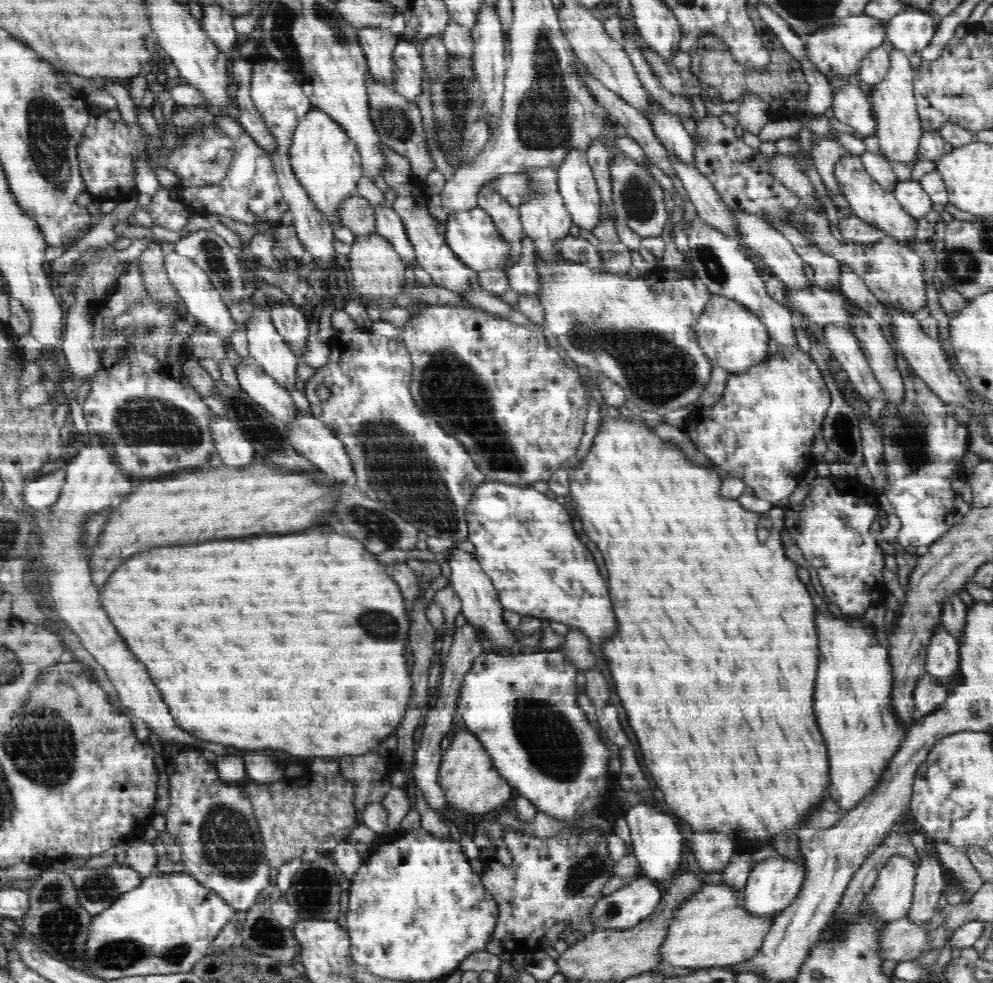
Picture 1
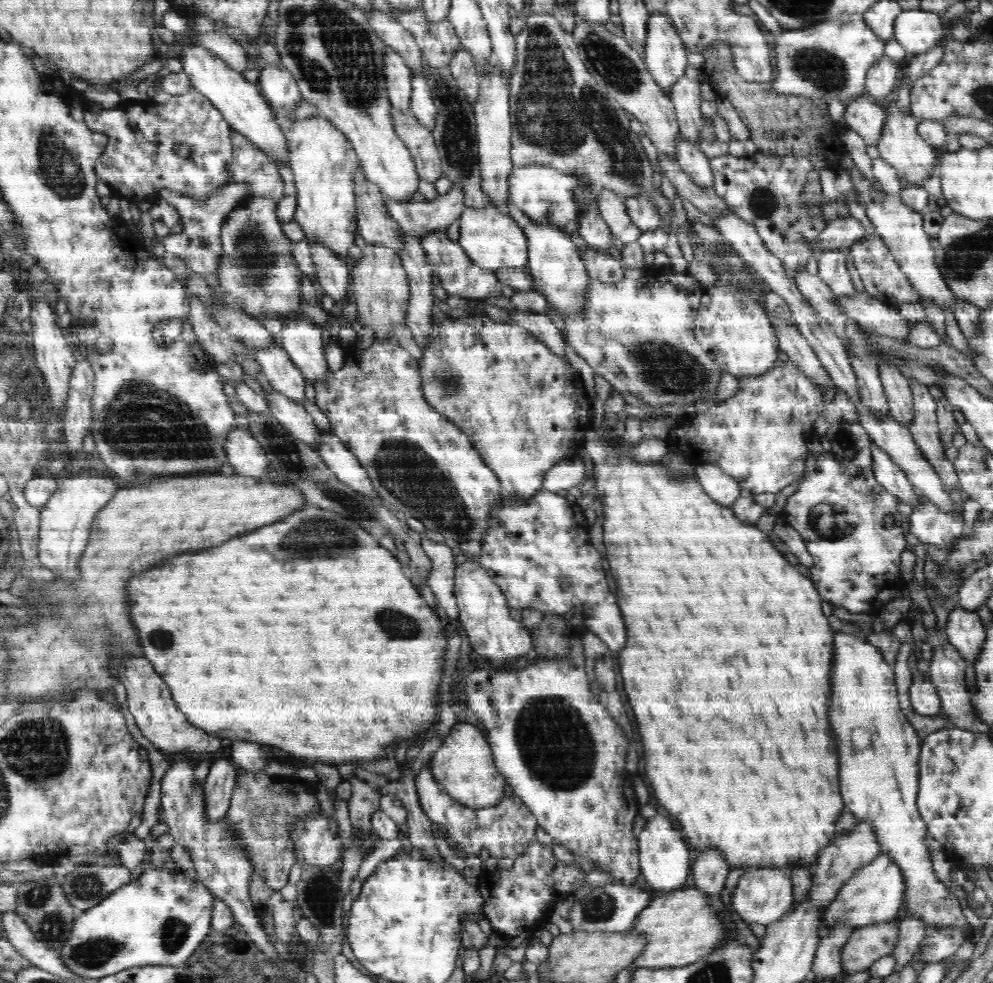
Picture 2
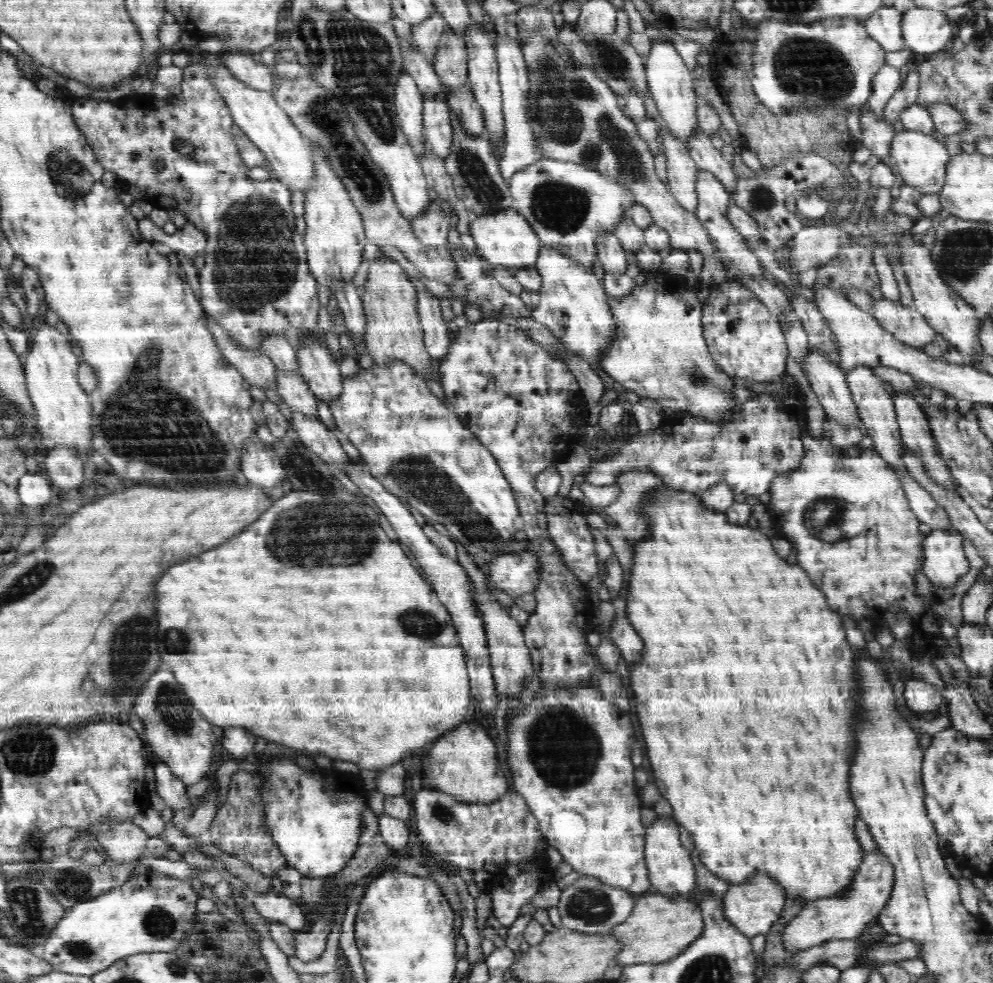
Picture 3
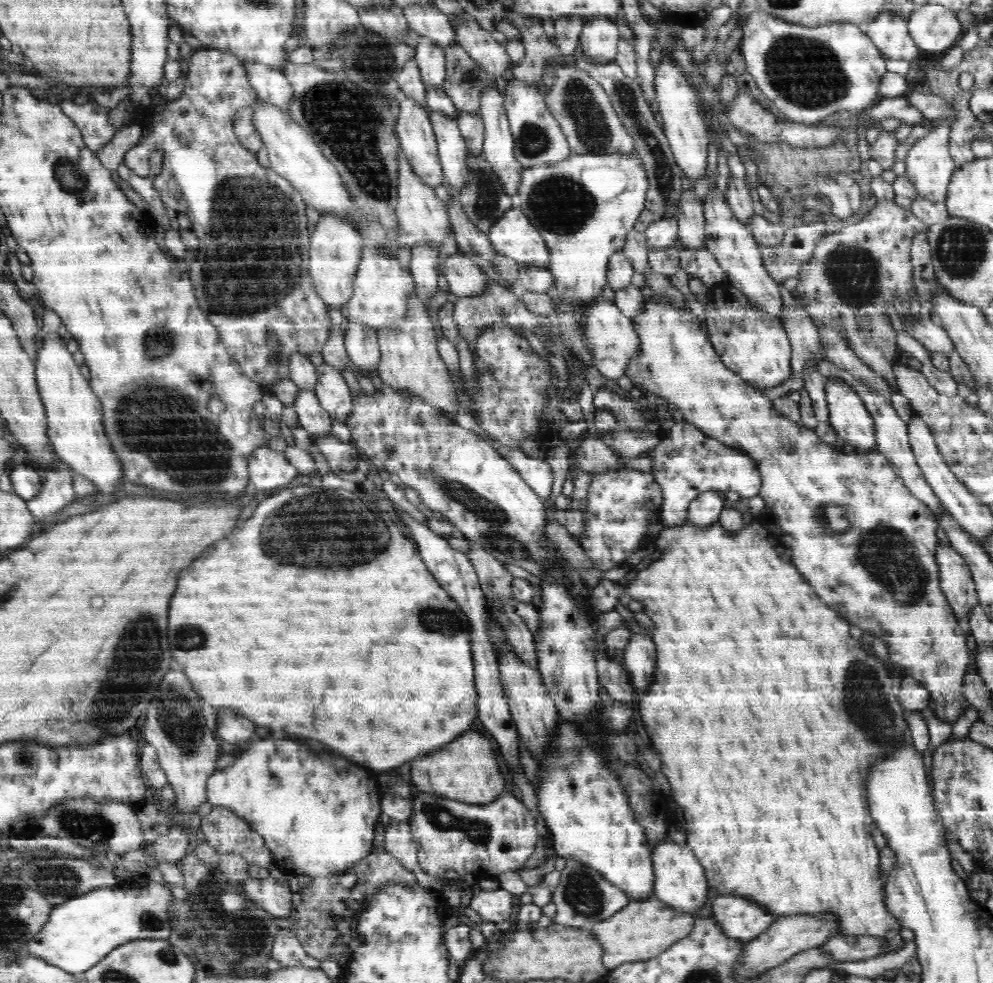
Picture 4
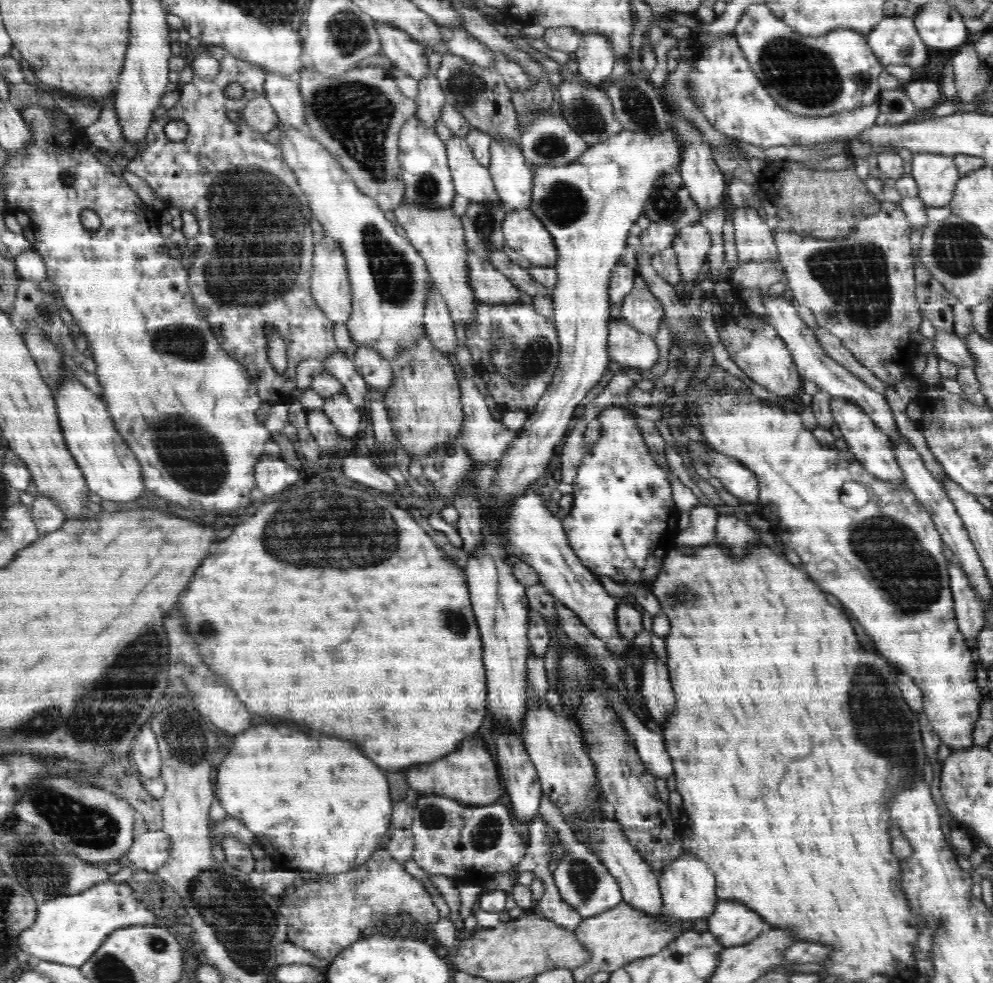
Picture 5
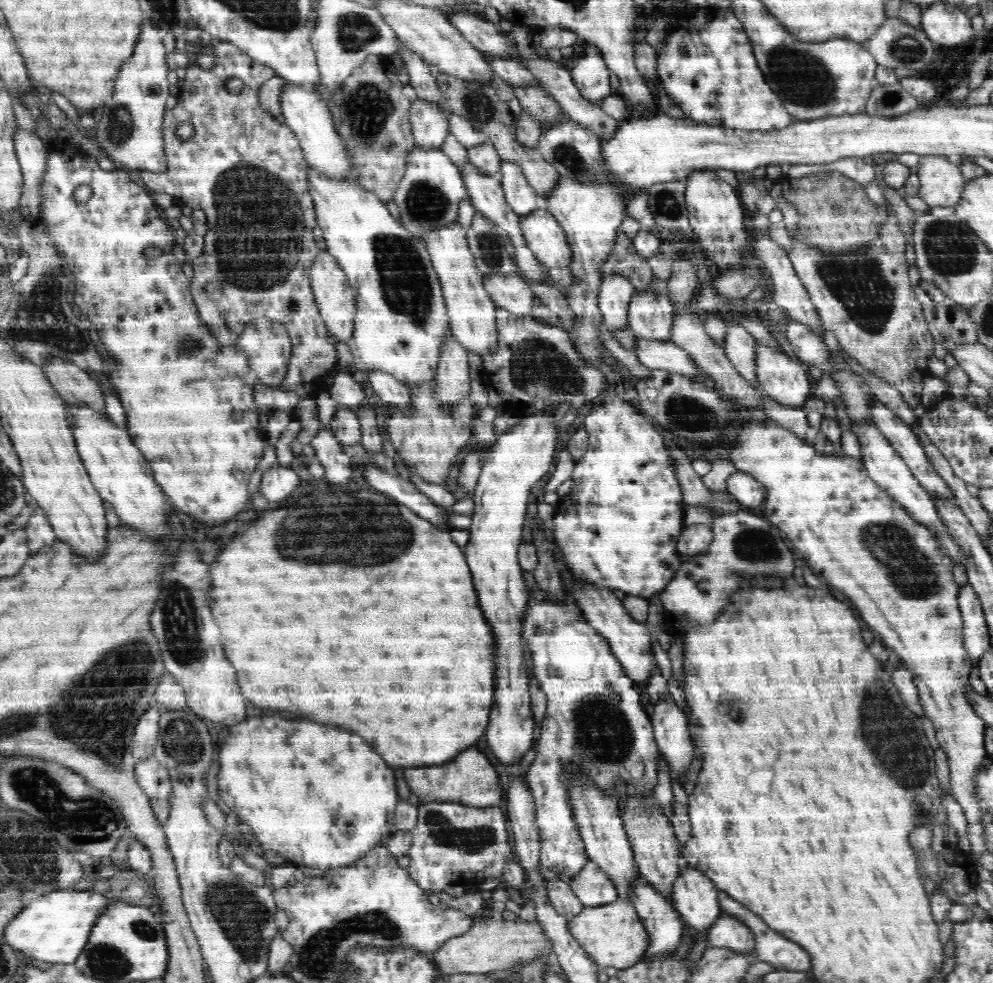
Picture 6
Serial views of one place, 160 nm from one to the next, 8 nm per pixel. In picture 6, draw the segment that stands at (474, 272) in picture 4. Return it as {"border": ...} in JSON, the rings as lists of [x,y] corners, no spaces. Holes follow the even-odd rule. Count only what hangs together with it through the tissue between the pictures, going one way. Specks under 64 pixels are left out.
{"border":[[[517,274],[483,275],[483,285],[498,308],[518,317],[531,314],[535,294]]]}

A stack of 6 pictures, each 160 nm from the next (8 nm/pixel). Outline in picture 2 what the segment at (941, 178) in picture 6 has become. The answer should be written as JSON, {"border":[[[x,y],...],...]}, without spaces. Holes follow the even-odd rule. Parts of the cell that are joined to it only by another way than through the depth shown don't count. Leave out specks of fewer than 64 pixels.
{"border":[[[896,94],[891,95],[889,98],[891,101],[889,104],[886,104],[888,120],[887,123],[884,124],[883,135],[880,136],[876,148],[880,153],[880,158],[898,171],[898,176],[903,183],[920,186],[920,180],[926,182],[930,179],[930,174],[932,174],[932,168],[934,168],[934,164],[936,164],[938,154],[936,154],[936,150],[934,150],[934,146],[928,145],[928,142],[919,136],[917,118],[915,118],[912,113],[906,116],[906,114],[898,108],[895,100]]]}

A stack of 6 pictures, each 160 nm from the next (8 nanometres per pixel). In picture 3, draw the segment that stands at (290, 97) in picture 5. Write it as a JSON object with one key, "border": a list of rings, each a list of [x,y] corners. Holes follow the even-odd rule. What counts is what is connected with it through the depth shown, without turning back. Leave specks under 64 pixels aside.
{"border":[[[227,53],[222,55],[223,63],[240,82],[256,91],[273,92],[276,76],[272,67],[264,65],[258,56],[247,53]]]}

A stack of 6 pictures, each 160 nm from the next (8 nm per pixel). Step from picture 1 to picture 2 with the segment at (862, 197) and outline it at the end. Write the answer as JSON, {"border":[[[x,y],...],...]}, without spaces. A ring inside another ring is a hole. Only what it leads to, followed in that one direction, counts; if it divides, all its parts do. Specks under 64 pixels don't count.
{"border":[[[858,168],[849,171],[850,180],[852,185],[854,185],[854,190],[858,193],[858,203],[865,208],[866,216],[869,221],[874,225],[875,234],[879,234],[880,238],[886,243],[886,246],[890,249],[891,254],[894,256],[900,271],[904,273],[905,278],[912,285],[913,290],[916,290],[916,294],[920,296],[926,296],[924,300],[932,300],[934,304],[938,306],[952,306],[952,311],[954,311],[954,306],[956,306],[956,296],[955,293],[948,288],[942,273],[938,269],[935,262],[935,246],[930,246],[931,237],[924,230],[923,216],[921,213],[916,212],[913,208],[906,206],[902,203],[899,196],[892,196],[883,192],[882,190],[877,190],[874,187],[873,180],[865,178],[865,176],[859,171]]]}

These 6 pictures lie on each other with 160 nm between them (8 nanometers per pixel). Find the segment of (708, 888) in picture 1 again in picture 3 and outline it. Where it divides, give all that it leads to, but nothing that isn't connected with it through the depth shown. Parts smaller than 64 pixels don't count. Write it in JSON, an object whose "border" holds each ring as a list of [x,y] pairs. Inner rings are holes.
{"border":[[[660,893],[638,896],[630,916],[612,928],[612,936],[619,942],[619,951],[613,958],[622,967],[632,964],[660,964],[684,952],[701,934],[704,921],[698,901],[670,900]]]}

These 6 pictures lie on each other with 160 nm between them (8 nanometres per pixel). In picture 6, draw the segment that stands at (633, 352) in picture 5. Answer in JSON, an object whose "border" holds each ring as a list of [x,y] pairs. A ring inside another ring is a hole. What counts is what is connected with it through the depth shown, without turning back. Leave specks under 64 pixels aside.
{"border":[[[636,336],[635,350],[638,362],[650,371],[668,370],[686,375],[700,383],[710,383],[710,375],[694,361],[687,349],[679,345],[658,339],[643,339]]]}

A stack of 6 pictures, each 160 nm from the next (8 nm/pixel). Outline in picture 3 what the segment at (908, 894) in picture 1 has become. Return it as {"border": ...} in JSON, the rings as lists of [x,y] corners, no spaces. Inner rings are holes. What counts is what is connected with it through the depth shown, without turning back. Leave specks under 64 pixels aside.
{"border":[[[872,852],[864,856],[858,868],[855,884],[848,894],[824,897],[802,907],[800,914],[790,920],[782,932],[782,941],[788,952],[798,952],[816,947],[830,940],[858,939],[865,935],[865,926],[869,921],[878,919],[881,909],[888,904],[895,880],[894,865],[884,853]]]}

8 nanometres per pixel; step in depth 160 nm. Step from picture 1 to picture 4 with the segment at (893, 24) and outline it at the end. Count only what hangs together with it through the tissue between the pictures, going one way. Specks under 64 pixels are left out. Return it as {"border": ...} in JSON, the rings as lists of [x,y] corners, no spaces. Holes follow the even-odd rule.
{"border":[[[924,4],[922,8],[917,8],[907,18],[907,29],[918,48],[927,52],[942,52],[956,46],[958,38],[965,31],[965,27],[956,17],[956,12],[940,4]]]}

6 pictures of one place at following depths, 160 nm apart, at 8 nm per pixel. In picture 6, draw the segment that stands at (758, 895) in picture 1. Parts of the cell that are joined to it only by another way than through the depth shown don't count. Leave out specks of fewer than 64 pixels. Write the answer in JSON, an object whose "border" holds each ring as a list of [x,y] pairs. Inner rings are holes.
{"border":[[[722,912],[718,920],[706,930],[708,944],[712,947],[751,954],[755,950],[756,936],[736,917]]]}

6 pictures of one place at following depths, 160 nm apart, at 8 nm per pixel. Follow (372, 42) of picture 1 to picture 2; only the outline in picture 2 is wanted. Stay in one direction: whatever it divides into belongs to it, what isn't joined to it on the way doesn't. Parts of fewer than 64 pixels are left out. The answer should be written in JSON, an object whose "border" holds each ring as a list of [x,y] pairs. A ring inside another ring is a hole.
{"border":[[[386,46],[386,58],[384,58],[384,73],[388,96],[393,108],[403,112],[404,115],[410,113],[413,72],[406,65],[404,58],[394,48],[388,46]]]}

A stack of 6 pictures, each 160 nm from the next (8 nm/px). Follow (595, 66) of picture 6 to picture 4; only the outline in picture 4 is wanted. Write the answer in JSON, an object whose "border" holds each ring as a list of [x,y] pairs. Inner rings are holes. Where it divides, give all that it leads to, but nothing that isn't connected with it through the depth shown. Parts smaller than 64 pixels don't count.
{"border":[[[592,18],[583,22],[579,38],[579,52],[596,62],[615,62],[620,40],[618,26],[606,18]]]}

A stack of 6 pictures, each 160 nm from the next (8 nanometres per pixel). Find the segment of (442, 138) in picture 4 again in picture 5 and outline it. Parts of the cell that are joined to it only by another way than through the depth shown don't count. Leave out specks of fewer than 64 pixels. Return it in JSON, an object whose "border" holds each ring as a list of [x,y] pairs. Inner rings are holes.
{"border":[[[454,135],[445,146],[456,193],[474,202],[502,203],[489,168],[476,161],[466,139]]]}

